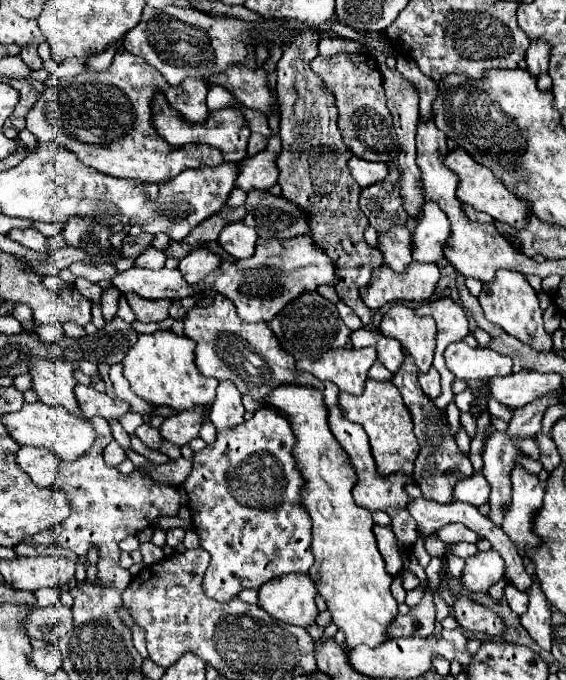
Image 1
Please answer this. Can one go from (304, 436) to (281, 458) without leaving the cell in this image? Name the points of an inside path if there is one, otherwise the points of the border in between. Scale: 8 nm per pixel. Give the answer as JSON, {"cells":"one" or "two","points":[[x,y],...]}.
{"cells":"two","points":[[275,410],[280,415],[284,415],[295,435],[292,455],[295,457],[297,470],[304,480],[300,493]]}

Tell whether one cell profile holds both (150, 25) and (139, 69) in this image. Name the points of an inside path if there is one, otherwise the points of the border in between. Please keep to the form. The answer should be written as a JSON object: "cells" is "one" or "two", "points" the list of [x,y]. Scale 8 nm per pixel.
{"cells":"two","points":[[121,44],[131,54],[140,56],[153,68],[156,68],[156,71],[159,71],[171,86],[179,86],[187,78],[206,79]]}

